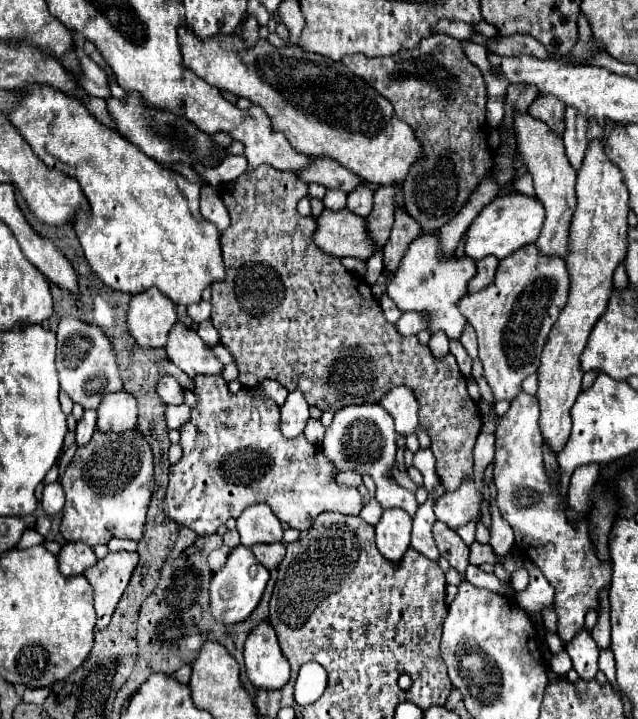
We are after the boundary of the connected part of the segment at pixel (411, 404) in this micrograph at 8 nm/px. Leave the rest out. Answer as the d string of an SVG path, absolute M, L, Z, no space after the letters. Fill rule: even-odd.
M396 386L396 388L392 388L380 400L380 404L394 418L398 434L402 434L402 436L414 434L414 428L418 424L418 400L416 400L414 392L408 386Z

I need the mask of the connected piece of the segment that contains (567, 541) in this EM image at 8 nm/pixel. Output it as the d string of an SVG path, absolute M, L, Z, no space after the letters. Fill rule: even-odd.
M526 392L510 402L504 416L496 426L496 454L494 454L494 484L498 490L496 504L504 520L512 526L516 548L542 570L554 588L554 610L558 614L556 634L566 646L574 632L584 628L584 616L590 608L598 608L598 590L610 584L610 562L600 562L590 546L588 516L584 514L578 528L566 522L568 504L560 504L558 488L548 484L542 456L543 437L538 420L540 408L536 396Z

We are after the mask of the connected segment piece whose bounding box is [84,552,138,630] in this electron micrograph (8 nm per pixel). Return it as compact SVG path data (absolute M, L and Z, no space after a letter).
M110 552L104 560L98 560L90 570L86 570L84 576L94 586L98 630L110 624L116 604L122 598L136 566L138 566L136 552L116 552L116 554Z

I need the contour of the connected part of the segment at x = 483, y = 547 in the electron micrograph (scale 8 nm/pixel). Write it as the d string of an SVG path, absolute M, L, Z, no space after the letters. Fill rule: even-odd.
M474 542L470 546L470 562L476 564L476 566L480 566L484 562L496 562L490 544L478 544L478 542Z

